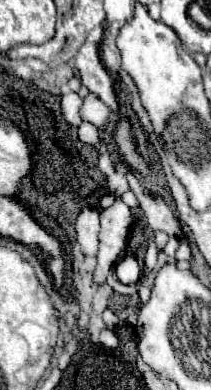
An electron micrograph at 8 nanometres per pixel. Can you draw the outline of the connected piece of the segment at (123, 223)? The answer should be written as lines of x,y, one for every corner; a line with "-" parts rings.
118,198
114,206
100,212
100,250
98,250
98,264
94,270
94,284
104,286
108,274
112,272
114,264
126,250
126,238
132,226
132,212
130,208

